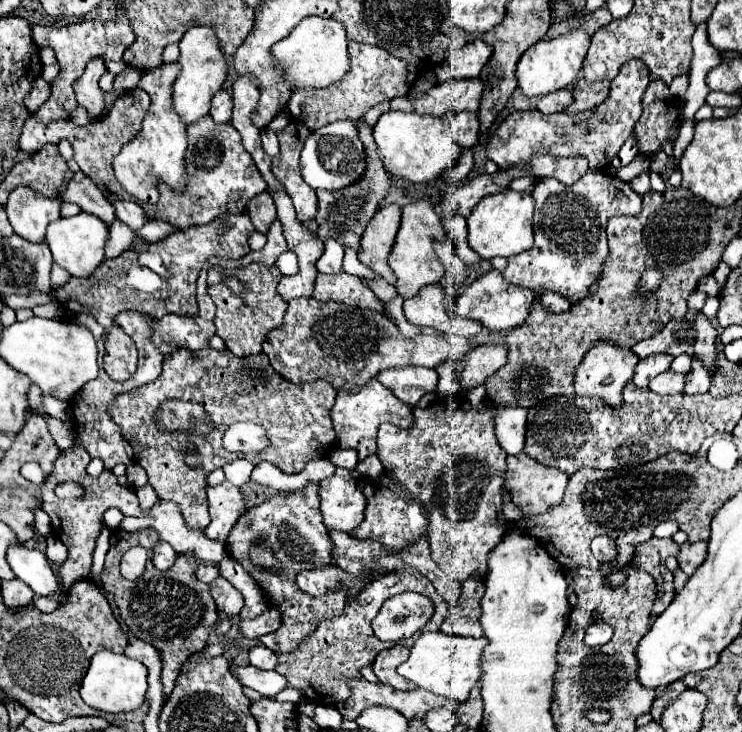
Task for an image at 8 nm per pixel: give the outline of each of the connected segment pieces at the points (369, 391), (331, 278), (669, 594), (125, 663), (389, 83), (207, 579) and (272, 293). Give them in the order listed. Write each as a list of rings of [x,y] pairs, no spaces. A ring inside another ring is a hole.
[[[378,379],[368,381],[366,385],[358,387],[356,391],[338,391],[336,405],[330,411],[330,417],[334,421],[336,431],[336,445],[340,449],[354,449],[358,451],[360,461],[366,459],[366,455],[376,453],[376,431],[380,423],[394,423],[398,427],[410,427],[412,425],[412,407],[400,401],[388,387],[384,387]]]
[[[346,271],[336,273],[318,273],[314,299],[318,301],[340,301],[346,305],[358,305],[364,309],[382,311],[380,299],[372,293],[372,289],[362,281],[362,277],[348,275]]]
[[[652,537],[646,543],[640,543],[634,551],[634,559],[620,572],[613,573],[606,577],[606,583],[612,587],[622,585],[628,571],[636,568],[642,571],[648,571],[656,579],[656,603],[652,609],[652,615],[658,617],[674,599],[674,585],[672,585],[672,573],[666,567],[666,557],[676,555],[678,545],[672,539],[658,539]]]
[[[104,649],[92,657],[90,669],[80,687],[80,695],[84,703],[94,709],[100,709],[106,713],[122,713],[122,711],[138,709],[144,703],[146,689],[148,689],[146,667],[140,661],[130,659],[126,655],[116,655]]]
[[[348,41],[348,55],[350,55],[350,69],[348,73],[338,81],[332,83],[324,89],[298,89],[292,93],[288,101],[288,111],[294,121],[302,123],[310,131],[316,131],[328,123],[342,121],[342,119],[360,119],[366,115],[370,107],[384,99],[394,99],[394,97],[404,97],[412,83],[416,79],[414,69],[408,69],[410,65],[404,59],[396,59],[388,55],[386,49],[380,49],[376,45],[366,45],[366,43],[356,43]]]
[[[200,563],[200,565],[196,567],[196,577],[198,577],[202,583],[214,583],[214,581],[216,581],[216,575],[220,575],[216,565],[204,565],[204,563]]]
[[[250,263],[248,267],[248,283],[252,289],[252,295],[248,295],[246,299],[238,299],[238,297],[224,295],[222,287],[224,287],[224,275],[217,266],[212,267],[208,272],[208,293],[212,297],[218,311],[216,311],[216,335],[224,339],[226,347],[240,357],[246,355],[254,355],[254,353],[262,353],[262,343],[264,343],[264,335],[276,327],[280,327],[284,323],[284,315],[288,311],[288,301],[284,301],[278,293],[276,281],[280,281],[282,273],[278,271],[278,267],[268,267],[262,263]]]

